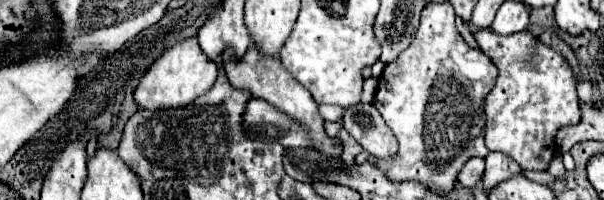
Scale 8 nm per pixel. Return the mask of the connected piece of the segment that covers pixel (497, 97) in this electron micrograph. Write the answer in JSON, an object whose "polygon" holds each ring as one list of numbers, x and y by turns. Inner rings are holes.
{"polygon":[[488,28,476,32,480,50,496,64,498,78,492,92,486,96,486,146,508,154,522,170,546,170,556,152,554,136,558,128,578,124,580,100,572,80,570,66,560,54,544,46,532,32,510,36,494,34]]}

